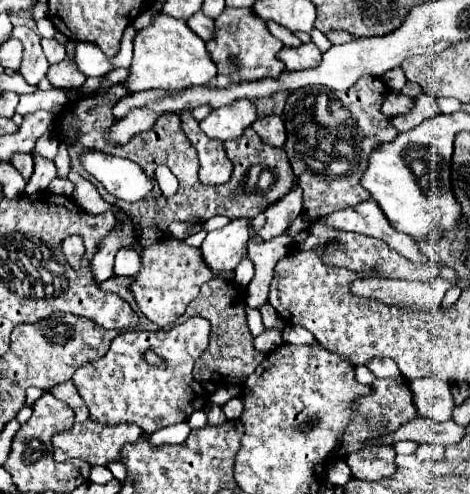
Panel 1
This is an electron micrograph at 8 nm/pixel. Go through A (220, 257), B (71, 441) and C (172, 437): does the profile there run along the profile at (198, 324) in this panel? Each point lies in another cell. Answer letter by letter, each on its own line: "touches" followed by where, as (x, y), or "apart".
A: apart
B: touches (118, 423)
C: touches (167, 426)

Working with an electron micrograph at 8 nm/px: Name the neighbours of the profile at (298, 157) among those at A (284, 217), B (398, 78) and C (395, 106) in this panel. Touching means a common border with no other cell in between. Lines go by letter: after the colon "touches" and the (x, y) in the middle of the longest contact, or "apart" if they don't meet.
A: touches (301, 197)
B: touches (384, 83)
C: touches (380, 107)

